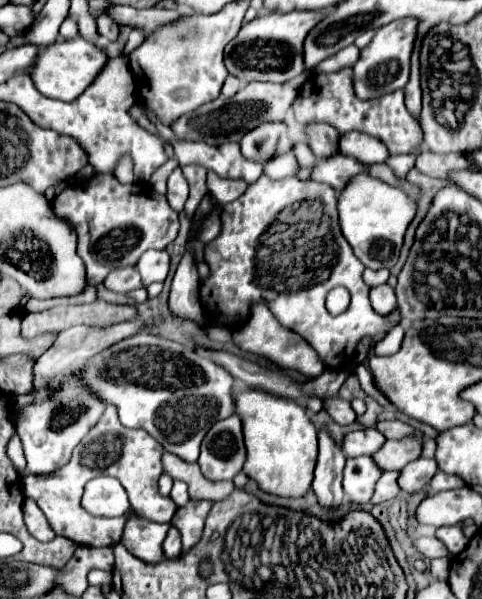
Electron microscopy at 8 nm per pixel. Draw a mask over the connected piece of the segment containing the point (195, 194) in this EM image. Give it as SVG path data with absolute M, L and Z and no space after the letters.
M186 166L186 168L184 168L184 176L186 176L188 184L190 184L190 198L188 198L186 206L184 206L188 218L194 216L200 200L202 200L204 194L208 192L208 188L206 188L206 172L208 172L208 170L204 170L202 166Z

